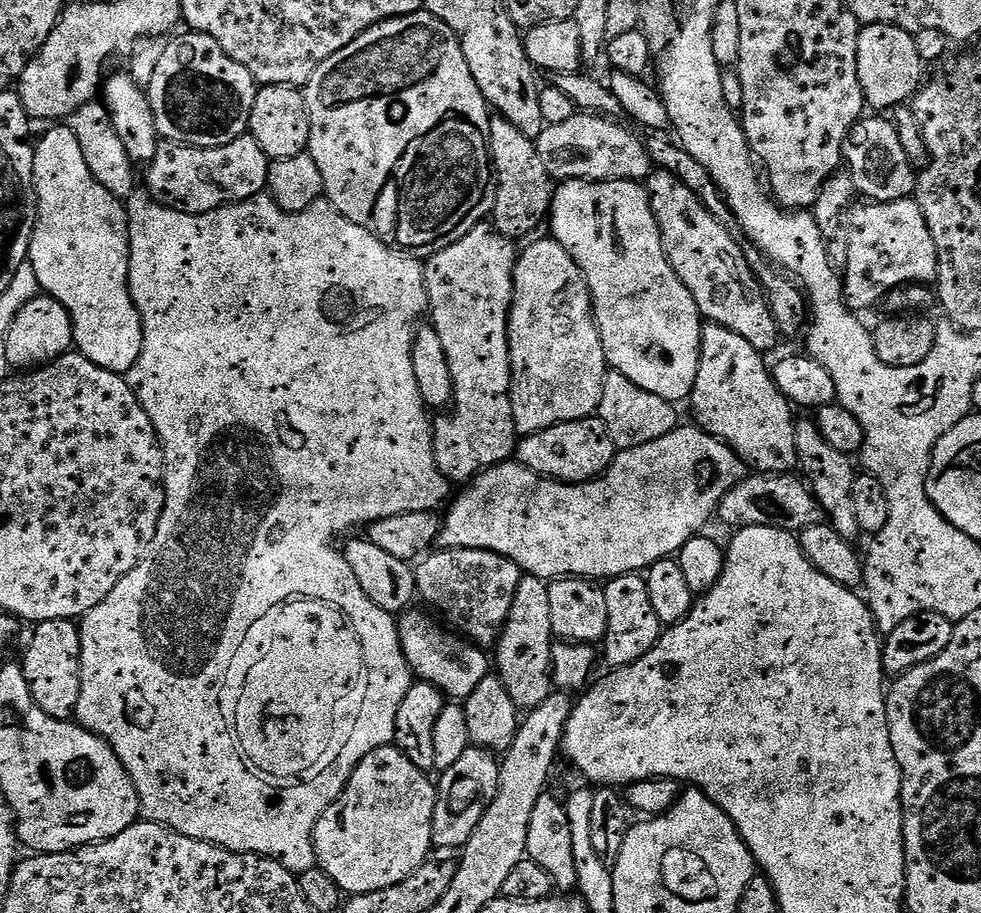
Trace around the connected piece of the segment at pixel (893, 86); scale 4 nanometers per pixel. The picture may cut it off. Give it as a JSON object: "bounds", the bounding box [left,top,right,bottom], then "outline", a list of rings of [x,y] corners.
{"bounds":[858,24,921,110],"outline":[[[866,24],[858,38],[858,78],[864,91],[864,103],[869,109],[893,110],[907,105],[921,87],[920,68],[916,37],[904,28],[893,24]]]}

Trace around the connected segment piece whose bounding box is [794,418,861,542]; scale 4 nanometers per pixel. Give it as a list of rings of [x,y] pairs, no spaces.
[[[812,418],[796,420],[794,446],[799,471],[802,473],[803,479],[810,485],[816,499],[820,501],[825,513],[830,517],[833,530],[842,539],[849,542],[855,541],[855,536],[859,537],[861,530],[858,514],[854,512],[854,502],[852,501],[852,483],[856,481],[857,473],[852,472],[851,466],[848,465],[849,453],[834,450],[834,446],[830,446],[830,442],[826,442],[826,438],[822,438],[815,419]]]

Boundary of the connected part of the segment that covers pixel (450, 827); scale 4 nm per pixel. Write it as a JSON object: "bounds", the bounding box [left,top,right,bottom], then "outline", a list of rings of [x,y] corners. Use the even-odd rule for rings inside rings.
{"bounds":[432,746,500,849],"outline":[[[470,746],[454,766],[439,773],[436,784],[436,805],[432,823],[432,843],[439,848],[463,849],[470,834],[478,830],[484,811],[494,802],[500,785],[500,764],[497,757],[486,748]],[[440,779],[440,780],[439,780]]]}

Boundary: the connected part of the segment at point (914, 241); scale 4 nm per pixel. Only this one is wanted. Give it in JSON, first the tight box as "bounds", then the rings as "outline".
{"bounds":[842,199,938,308],"outline":[[[915,199],[895,200],[885,204],[860,202],[852,208],[850,214],[849,260],[842,267],[844,298],[849,308],[872,308],[880,299],[887,297],[893,290],[900,290],[905,285],[923,285],[935,281],[938,257],[934,238],[930,238],[930,226],[917,206]]]}

